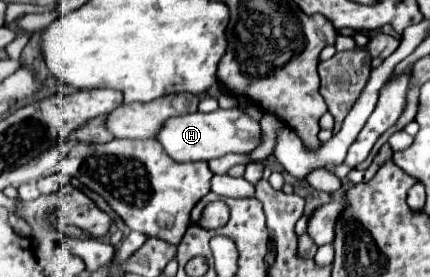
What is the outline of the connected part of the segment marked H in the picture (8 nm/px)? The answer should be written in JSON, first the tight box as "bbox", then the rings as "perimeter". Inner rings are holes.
{"bbox":[156,109,260,163],"perimeter":[[[216,109],[212,113],[190,113],[178,115],[164,121],[160,127],[156,141],[162,145],[168,157],[176,163],[190,161],[210,161],[222,157],[226,153],[252,153],[260,141],[260,123],[246,117],[246,113],[238,113],[238,109]]]}

